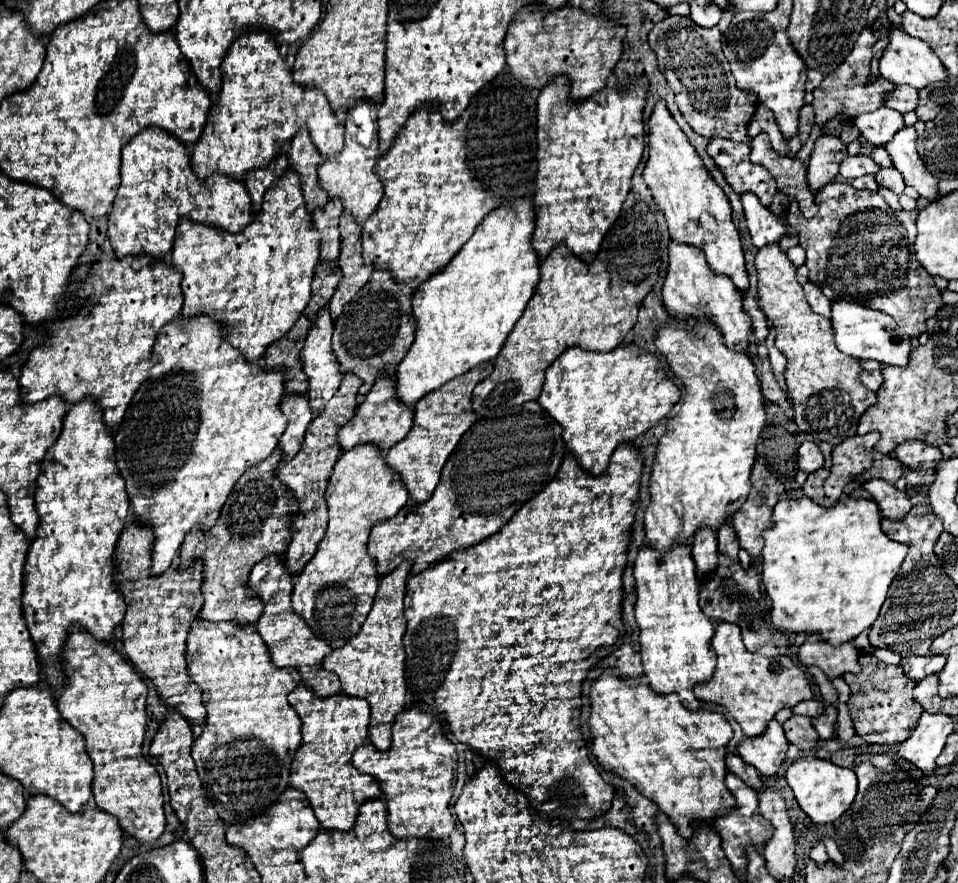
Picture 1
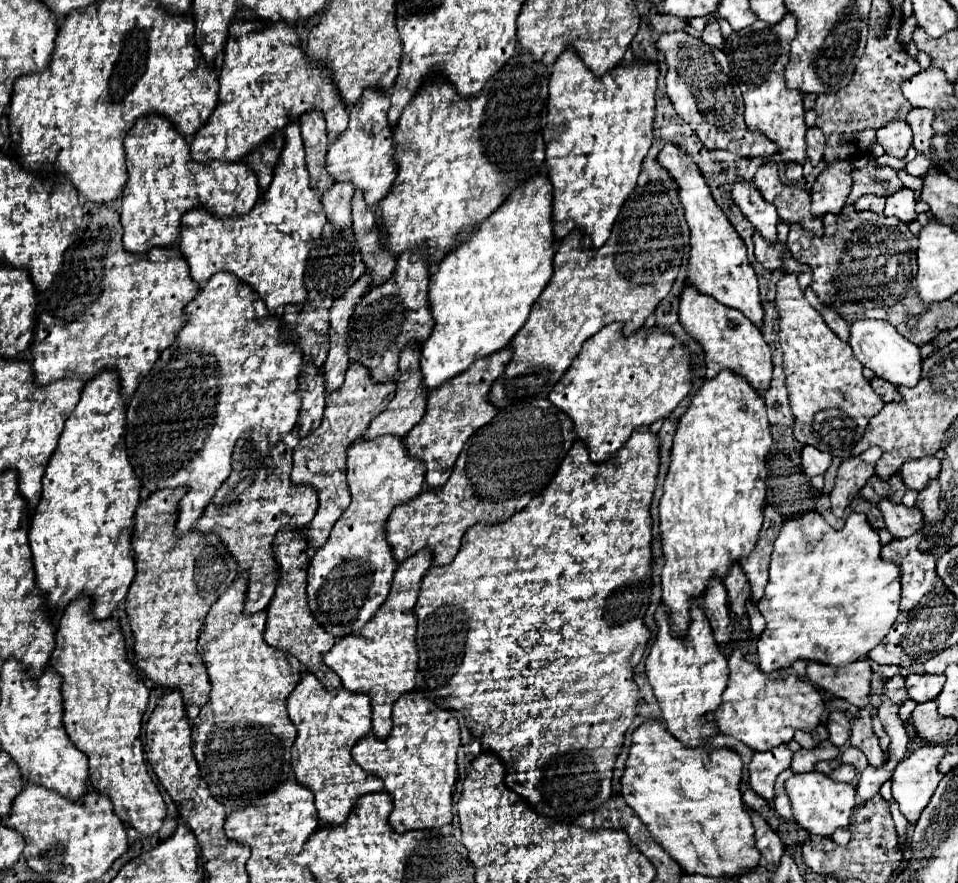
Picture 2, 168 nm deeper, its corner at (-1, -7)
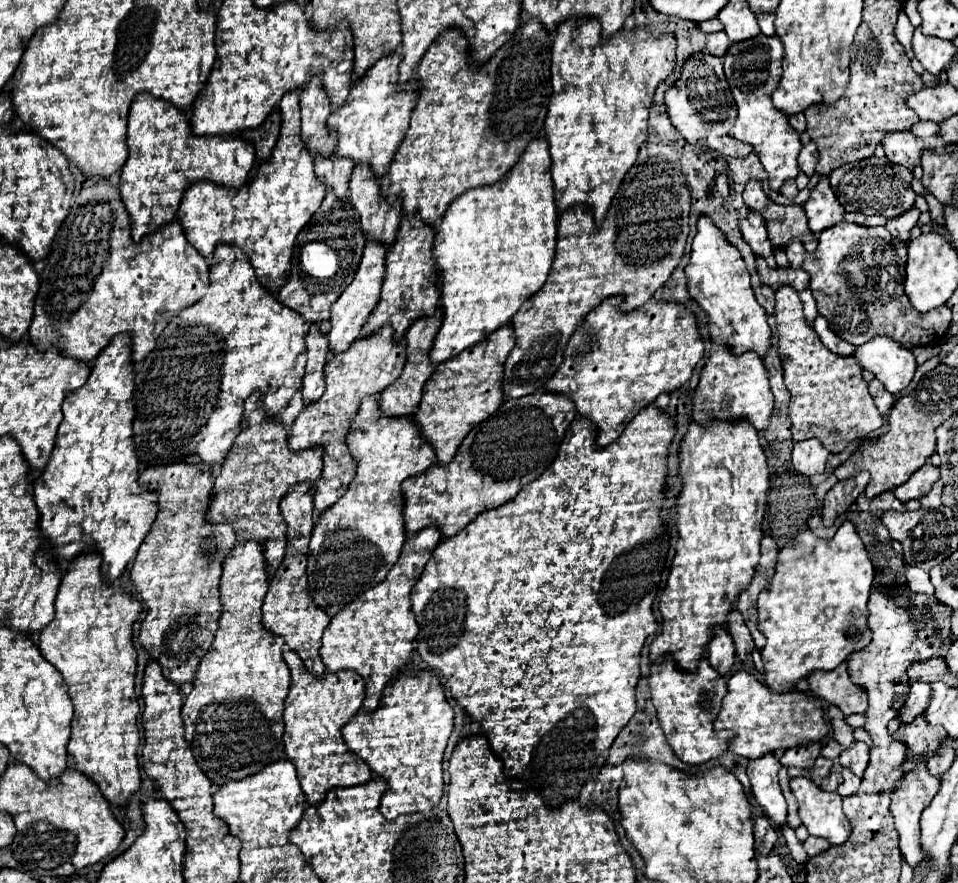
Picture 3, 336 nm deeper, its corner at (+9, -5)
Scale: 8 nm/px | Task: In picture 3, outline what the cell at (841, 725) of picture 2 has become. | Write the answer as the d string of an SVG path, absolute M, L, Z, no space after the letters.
M843 717L831 719L831 729L833 729L833 739L835 739L839 745L849 747L849 745L855 743L855 739L853 739L853 727L847 725Z

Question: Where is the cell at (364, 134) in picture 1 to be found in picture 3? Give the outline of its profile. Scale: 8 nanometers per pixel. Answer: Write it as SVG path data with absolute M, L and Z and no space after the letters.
M399 53L381 57L361 79L357 79L349 91L349 97L345 101L345 105L341 109L335 109L329 119L327 119L327 129L331 133L337 133L337 145L335 145L335 153L339 157L351 159L355 163L367 163L369 169L373 171L373 175L379 179L389 171L389 165L393 163L393 157L407 133L409 127L409 119L411 119L411 111L415 105L415 97L417 97L417 85L413 83L405 83L401 89L397 87L397 65L401 61Z

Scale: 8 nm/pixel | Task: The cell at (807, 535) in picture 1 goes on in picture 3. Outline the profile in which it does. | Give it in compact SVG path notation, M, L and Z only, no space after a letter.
M843 521L833 539L819 539L811 529L797 533L777 557L775 573L769 587L759 593L759 631L767 637L767 645L761 651L765 665L765 685L777 693L789 691L797 679L807 677L811 671L829 671L843 663L853 651L863 649L871 641L867 627L867 599L873 585L875 569L869 553L857 535L851 521Z

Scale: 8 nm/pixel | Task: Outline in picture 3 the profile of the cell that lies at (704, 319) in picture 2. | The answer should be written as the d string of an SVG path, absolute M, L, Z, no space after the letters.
M711 343L711 355L709 355L707 365L701 371L701 379L699 379L699 385L695 389L695 397L693 397L693 417L697 417L699 423L709 421L711 417L715 417L715 419L745 417L753 423L753 427L757 431L763 431L769 425L771 411L773 411L773 393L769 389L767 369L765 369L761 357L757 357L755 353L743 353L741 357L737 357L737 353L729 353L727 345Z

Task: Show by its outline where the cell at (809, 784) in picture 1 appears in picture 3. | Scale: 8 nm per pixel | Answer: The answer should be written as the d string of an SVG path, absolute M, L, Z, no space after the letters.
M807 777L791 779L791 791L799 803L801 823L809 835L823 837L831 845L841 845L851 835L851 825L841 809L841 795L817 787Z

